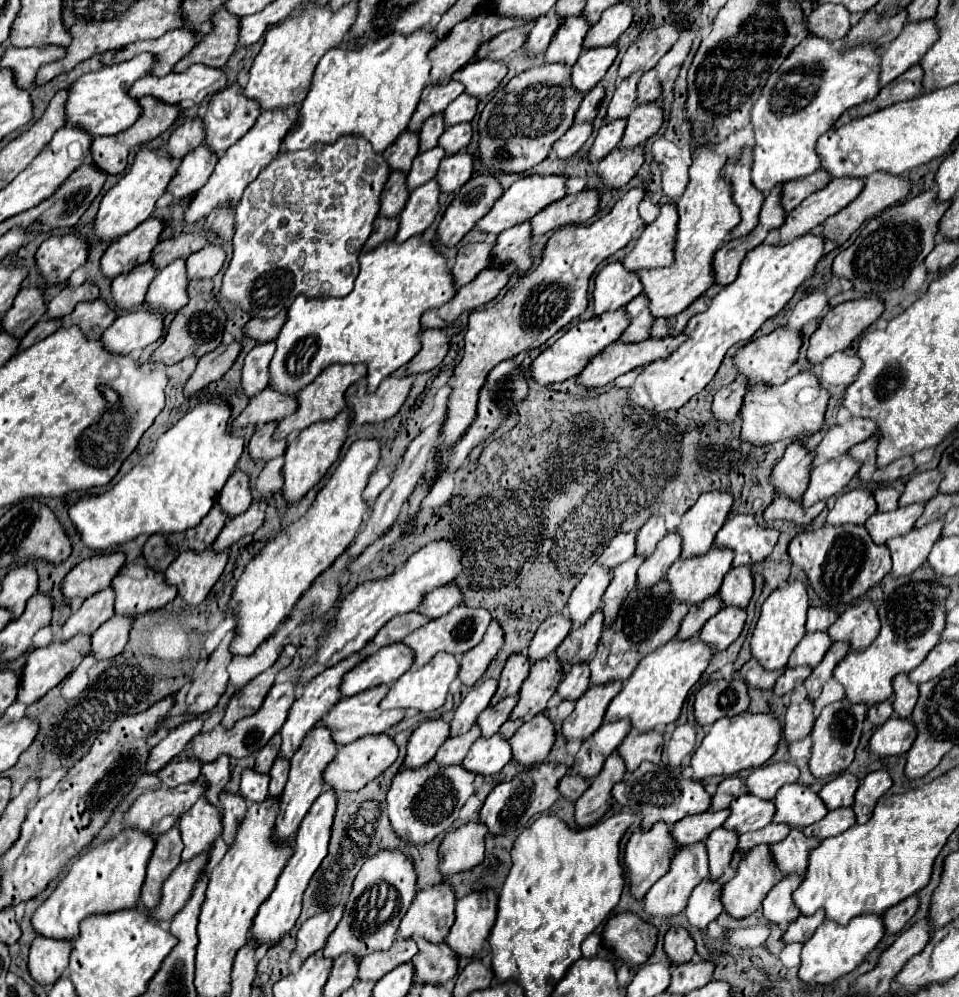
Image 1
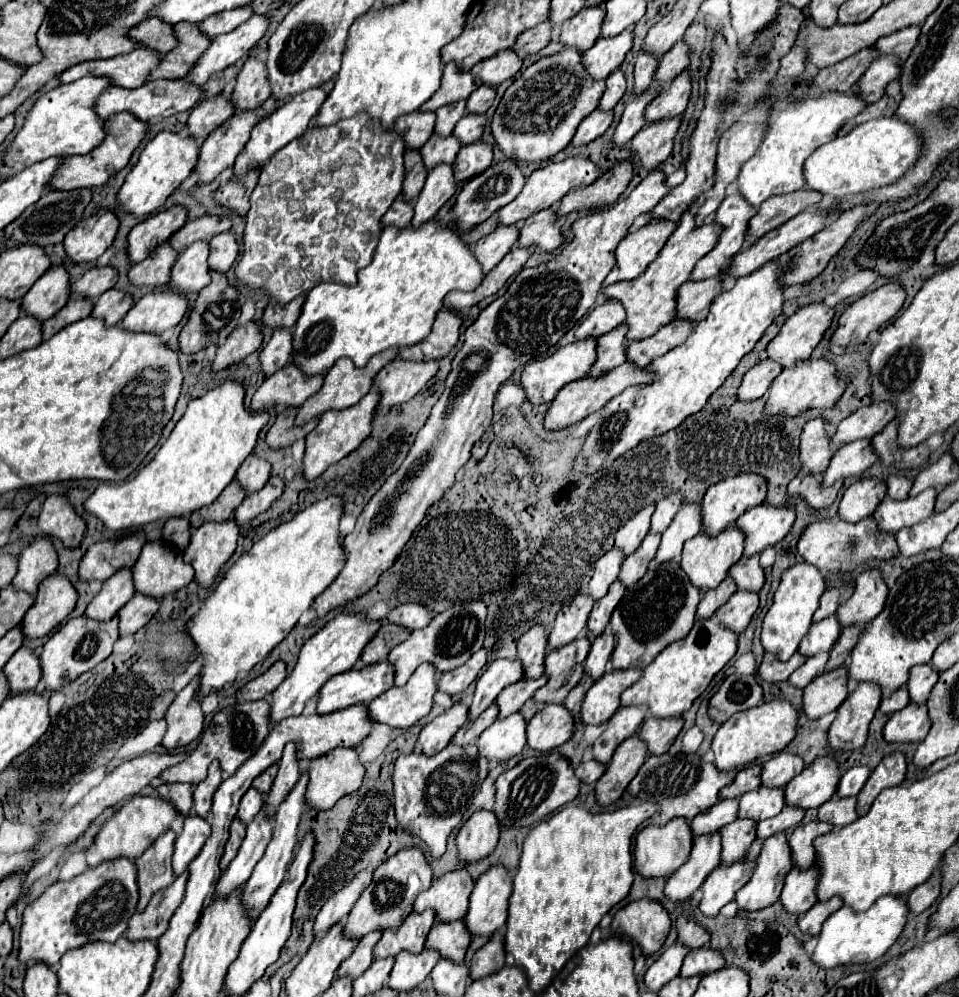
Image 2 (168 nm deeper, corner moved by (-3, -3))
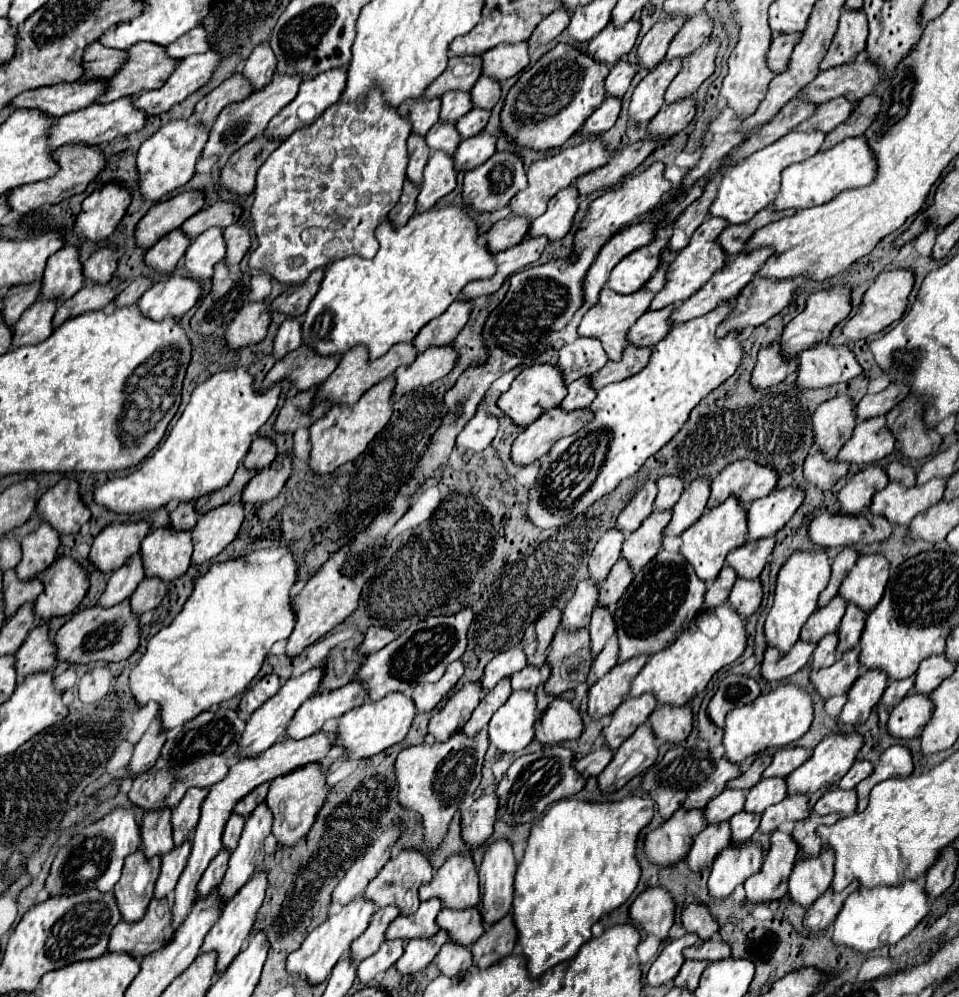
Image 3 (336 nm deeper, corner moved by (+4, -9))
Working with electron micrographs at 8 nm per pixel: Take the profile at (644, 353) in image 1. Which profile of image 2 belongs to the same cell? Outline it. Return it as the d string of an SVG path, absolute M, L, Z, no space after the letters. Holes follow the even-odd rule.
M626 361L606 373L600 373L598 377L594 375L586 375L582 379L576 379L572 383L568 383L558 395L556 399L550 403L550 409L546 413L546 427L548 429L562 429L562 427L568 427L570 423L576 423L580 419L584 419L586 415L598 411L604 407L606 401L610 401L612 397L620 395L620 391L624 391L626 387L630 385L640 385L640 383L650 383L654 379L654 373L652 371L646 371L644 367L638 367L636 363L632 361Z

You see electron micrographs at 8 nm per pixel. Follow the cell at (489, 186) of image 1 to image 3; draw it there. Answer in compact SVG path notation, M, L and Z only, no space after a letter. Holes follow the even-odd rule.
M501 151L495 153L491 159L487 159L483 165L465 173L463 199L469 199L469 205L477 211L497 211L503 209L521 189L525 189L525 185L527 185L527 177L521 157L511 151Z

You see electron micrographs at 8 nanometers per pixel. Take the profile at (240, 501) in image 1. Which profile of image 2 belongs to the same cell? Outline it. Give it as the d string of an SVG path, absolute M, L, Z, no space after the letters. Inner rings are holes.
M254 453L240 465L240 471L236 473L236 481L240 483L242 491L246 491L246 495L260 491L266 481L270 477L270 463L256 457Z

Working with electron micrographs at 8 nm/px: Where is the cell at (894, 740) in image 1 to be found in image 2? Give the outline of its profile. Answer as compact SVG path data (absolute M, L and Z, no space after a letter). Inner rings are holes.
M910 703L904 711L898 711L884 725L884 741L886 743L918 743L930 731L930 719L926 705Z

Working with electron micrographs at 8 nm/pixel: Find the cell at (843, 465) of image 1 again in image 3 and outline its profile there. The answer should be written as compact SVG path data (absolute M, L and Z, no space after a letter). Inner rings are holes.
M885 415L871 417L867 421L857 423L853 437L843 445L837 455L837 461L855 461L857 465L869 465L889 455L893 451L893 445L895 437L885 423Z

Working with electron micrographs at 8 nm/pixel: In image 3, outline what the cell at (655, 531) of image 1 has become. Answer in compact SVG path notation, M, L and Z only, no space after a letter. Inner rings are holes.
M665 475L657 481L657 487L659 487L659 493L655 499L655 507L671 509L677 503L677 499L681 497L685 483L683 483L683 477L679 477L679 475Z

